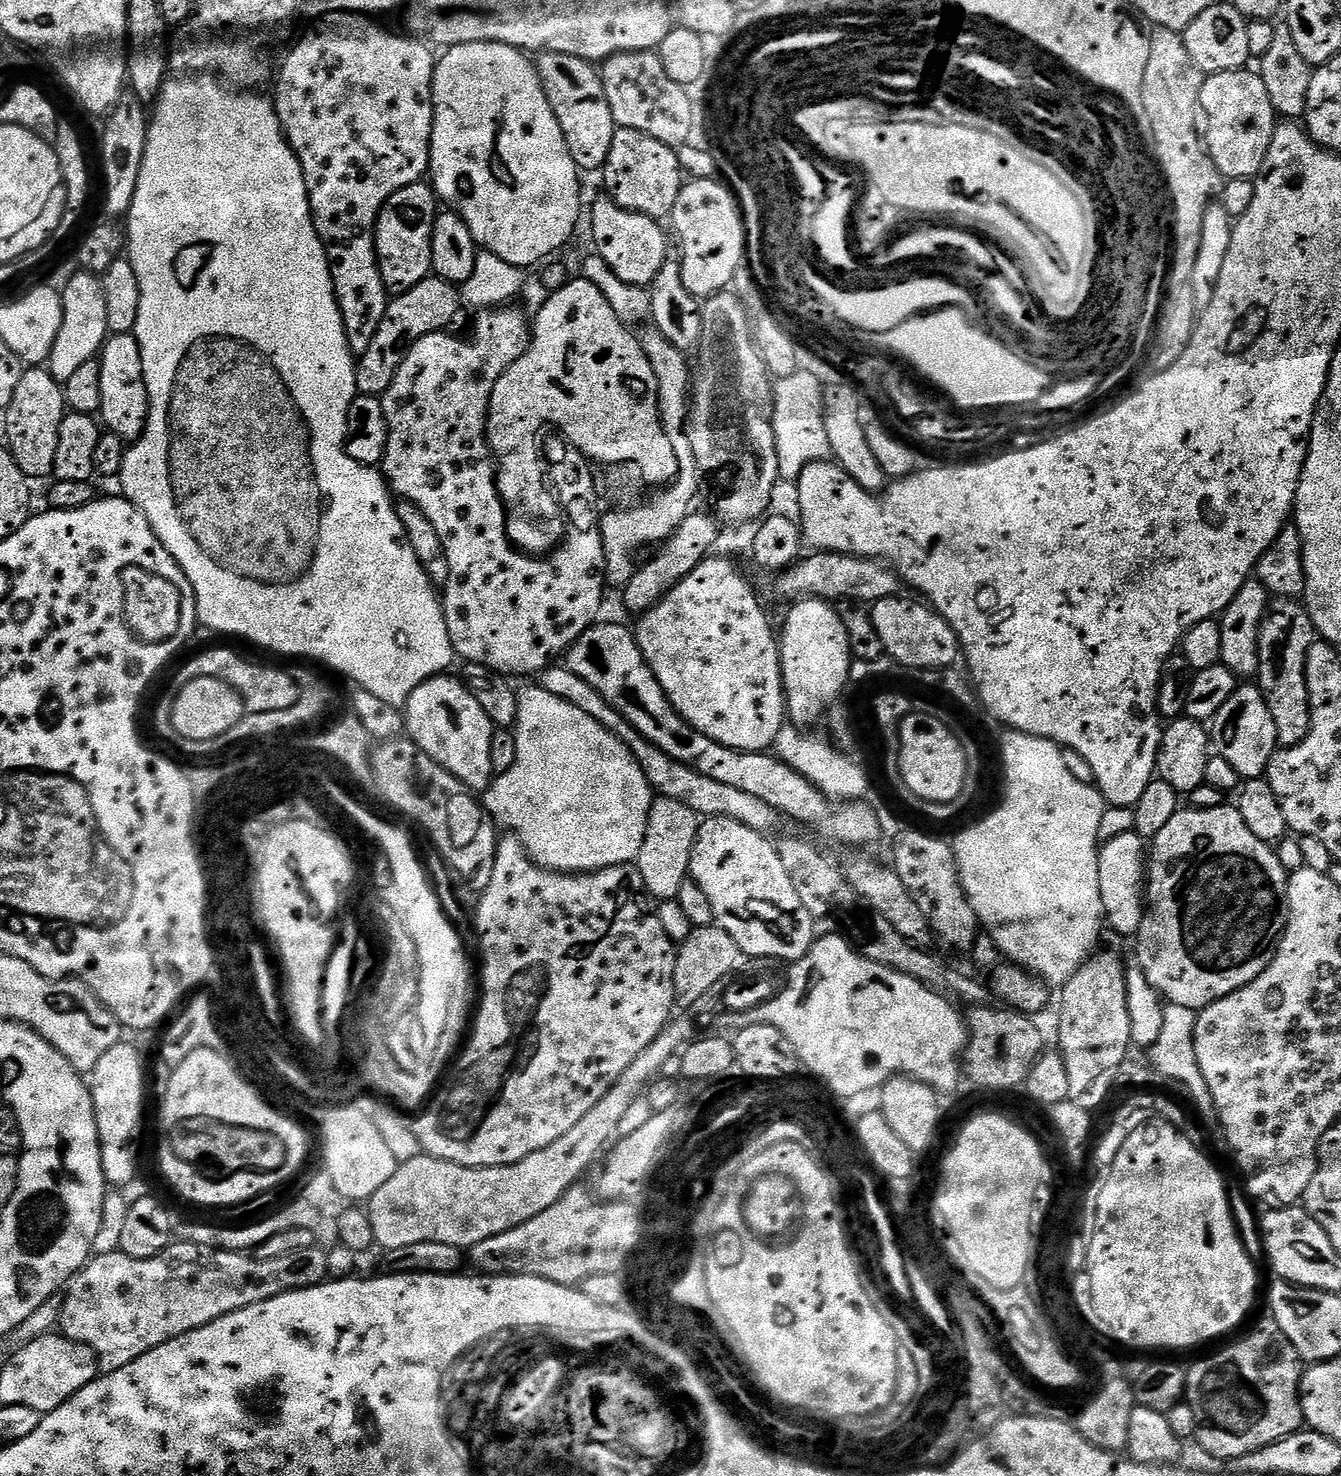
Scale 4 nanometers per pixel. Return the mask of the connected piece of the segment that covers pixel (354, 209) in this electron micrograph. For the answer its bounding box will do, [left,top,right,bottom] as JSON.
[274,12,437,358]

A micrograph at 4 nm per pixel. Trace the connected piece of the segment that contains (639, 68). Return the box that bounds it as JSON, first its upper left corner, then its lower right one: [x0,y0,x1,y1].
[599,51,696,150]

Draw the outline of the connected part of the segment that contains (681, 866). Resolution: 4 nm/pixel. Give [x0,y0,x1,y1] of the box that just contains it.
[634,796,701,900]

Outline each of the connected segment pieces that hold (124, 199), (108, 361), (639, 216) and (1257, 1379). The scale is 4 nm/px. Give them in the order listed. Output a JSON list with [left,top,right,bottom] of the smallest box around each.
[[100,94,150,220],[98,335,148,441],[592,194,670,288],[1186,1318,1305,1460]]

